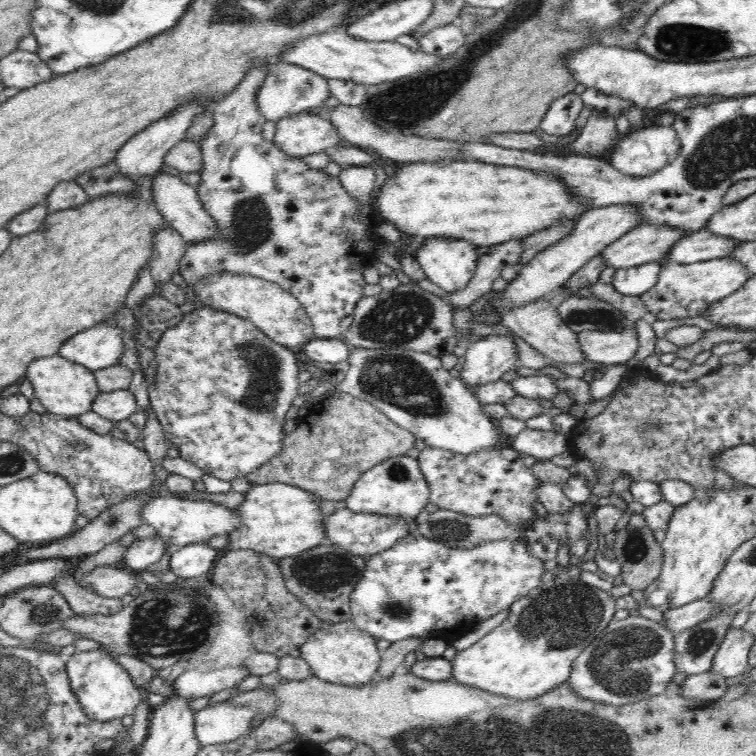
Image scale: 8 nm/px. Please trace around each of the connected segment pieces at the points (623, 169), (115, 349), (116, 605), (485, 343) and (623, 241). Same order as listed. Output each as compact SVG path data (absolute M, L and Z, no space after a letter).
M644 126L633 129L613 146L614 150L606 160L618 173L628 177L641 178L655 174L670 162L673 162L680 153L681 142L672 126Z
M102 322L64 341L57 354L93 371L118 364L124 347L122 328Z
M66 571L48 583L66 599L76 616L88 614L116 614L122 610L122 601L116 598L104 598L91 590L82 588L73 575Z
M488 335L465 344L465 361L459 366L460 378L468 389L500 380L508 370L519 365L514 339L506 335Z
M640 225L600 251L599 256L603 258L606 267L615 269L632 268L649 262L656 263L671 251L671 246L675 245L676 241L682 240L688 234L692 233L672 230L672 228L664 226Z

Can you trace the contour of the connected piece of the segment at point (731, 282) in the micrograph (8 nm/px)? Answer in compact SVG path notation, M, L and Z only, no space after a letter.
M731 256L692 264L668 262L661 265L656 286L644 292L640 298L656 320L705 316L712 304L720 302L722 298L731 297L749 278L746 267Z

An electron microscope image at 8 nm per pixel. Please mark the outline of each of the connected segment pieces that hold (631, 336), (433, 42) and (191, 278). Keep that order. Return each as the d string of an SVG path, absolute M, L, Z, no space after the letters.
M628 325L623 331L585 330L578 333L580 350L586 361L600 364L625 364L638 350L638 333Z
M458 22L433 28L421 37L418 42L420 49L428 54L445 57L452 55L464 46L466 35L460 30Z
M258 62L256 66L252 66L252 70L248 70L248 74L244 76L244 80L240 81L240 84L236 85L236 88L229 92L221 101L216 101L209 110L213 114L214 124L210 131L206 133L204 138L201 138L197 143L199 144L200 151L203 159L203 170L200 173L202 182L197 188L198 197L204 205L206 213L214 219L216 227L218 227L218 238L212 238L212 240L204 240L195 243L188 243L188 248L180 261L178 267L179 274L184 278L186 286L185 289L186 299L188 302L192 302L198 305L198 294L194 287L200 285L202 278L208 278L214 274L220 274L220 272L228 272L230 274L248 274L255 276L270 282L274 282L277 286L280 286L283 290L286 290L289 294L292 294L301 305L303 306L310 321L312 321L312 328L314 329L314 336L316 338L338 338L352 323L354 318L354 309L356 304L362 298L364 298L364 281L363 272L370 264L376 263L376 255L372 252L373 247L382 243L378 236L374 234L374 227L377 223L377 219L371 215L371 226L364 227L364 223L360 223L362 220L362 213L358 207L358 203L346 193L346 190L341 186L338 177L329 176L325 170L312 170L301 157L293 157L280 151L278 146L273 141L268 141L262 136L262 126L266 122L267 118L259 111L257 105L257 92L261 88L264 77L267 76L268 62Z

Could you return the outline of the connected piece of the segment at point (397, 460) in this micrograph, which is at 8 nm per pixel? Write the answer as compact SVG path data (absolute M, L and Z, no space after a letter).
M402 455L388 458L367 470L357 481L348 498L346 506L352 512L379 514L380 516L399 516L414 522L429 501L429 486L420 470L417 459Z

